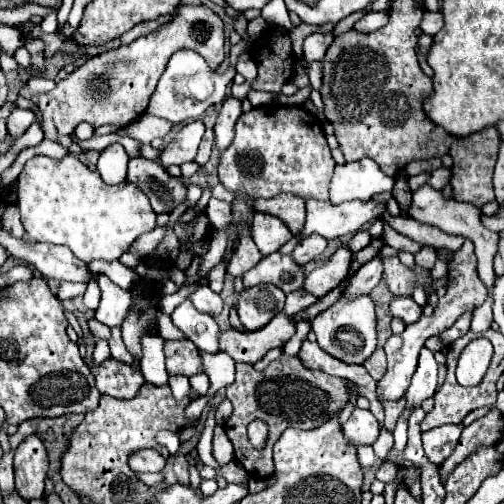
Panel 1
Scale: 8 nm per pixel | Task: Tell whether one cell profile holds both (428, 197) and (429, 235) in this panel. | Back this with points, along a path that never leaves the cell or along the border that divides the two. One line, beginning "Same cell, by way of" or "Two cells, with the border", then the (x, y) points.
Two cells, with the border (409, 217), (423, 224), (437, 227), (447, 234), (464, 238)

